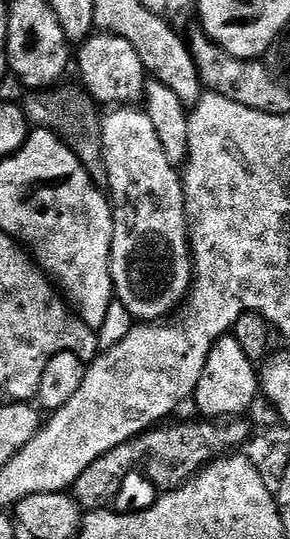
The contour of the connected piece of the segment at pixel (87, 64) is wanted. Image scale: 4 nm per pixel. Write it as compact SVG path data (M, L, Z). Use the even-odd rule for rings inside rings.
M94 34L80 45L75 52L75 68L81 71L80 83L98 105L133 106L145 92L143 110L151 118L151 126L155 126L155 134L159 134L159 142L163 142L163 154L174 166L184 165L189 155L189 112L187 105L181 101L167 86L158 80L150 79L145 88L147 73L139 54L135 54L135 46L127 42L127 38Z

